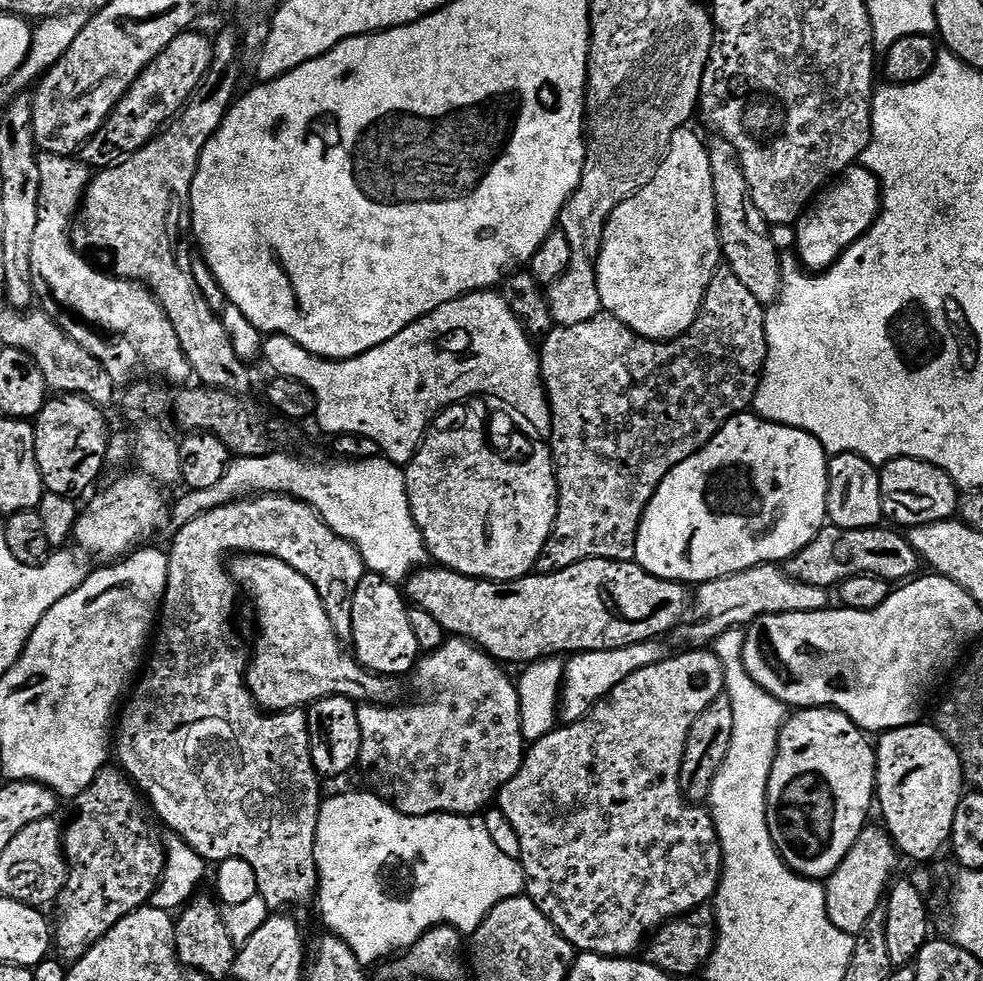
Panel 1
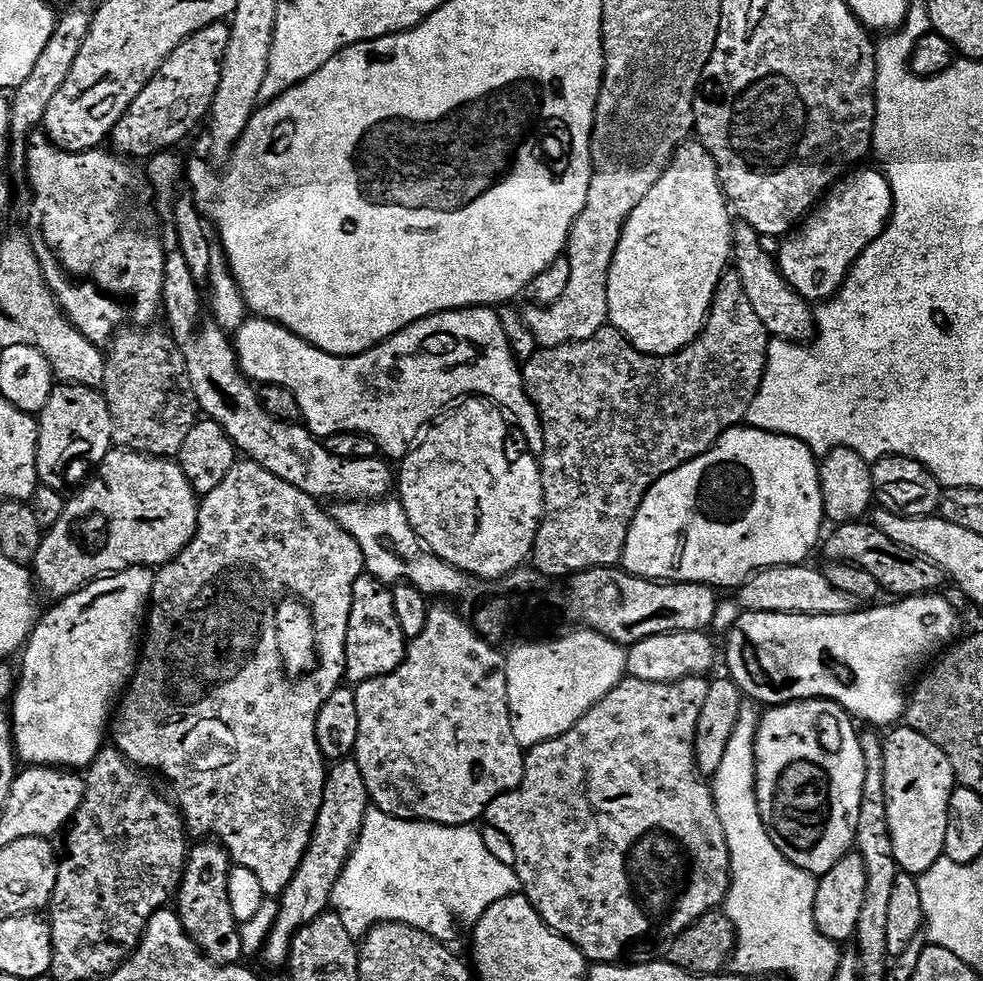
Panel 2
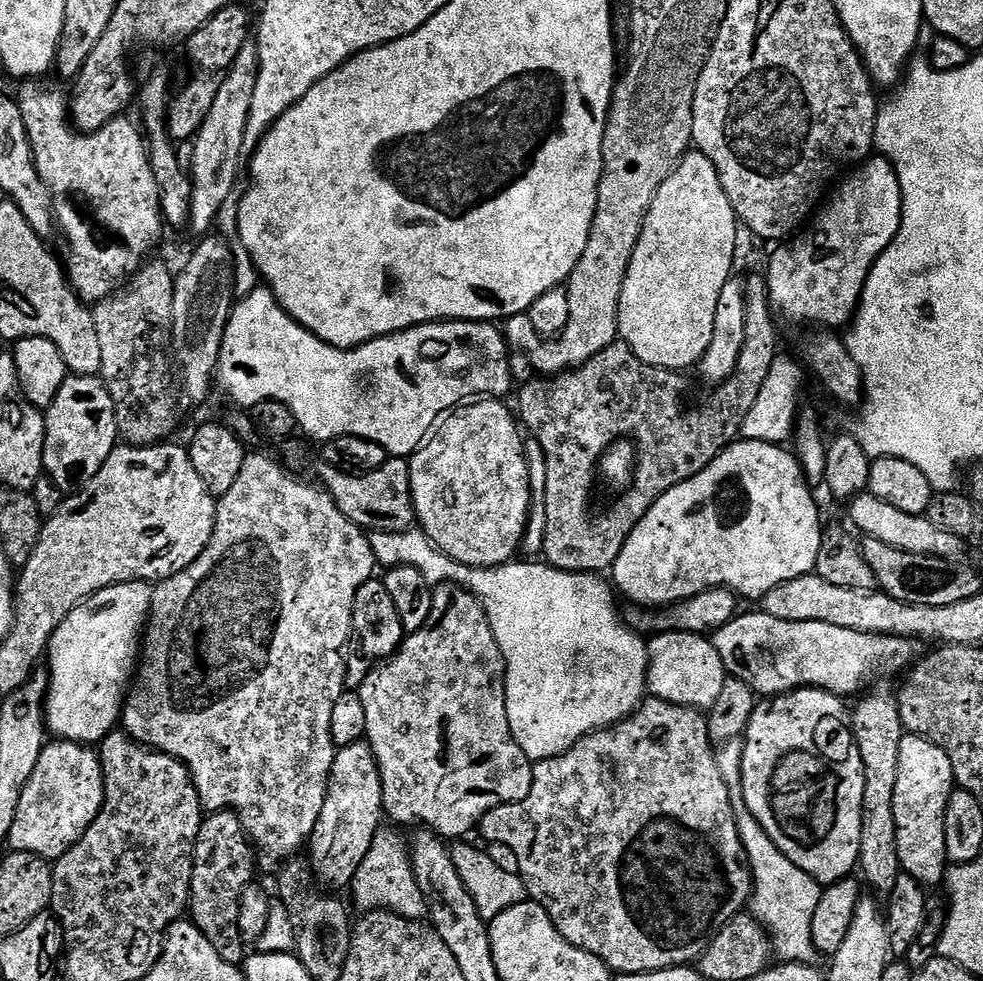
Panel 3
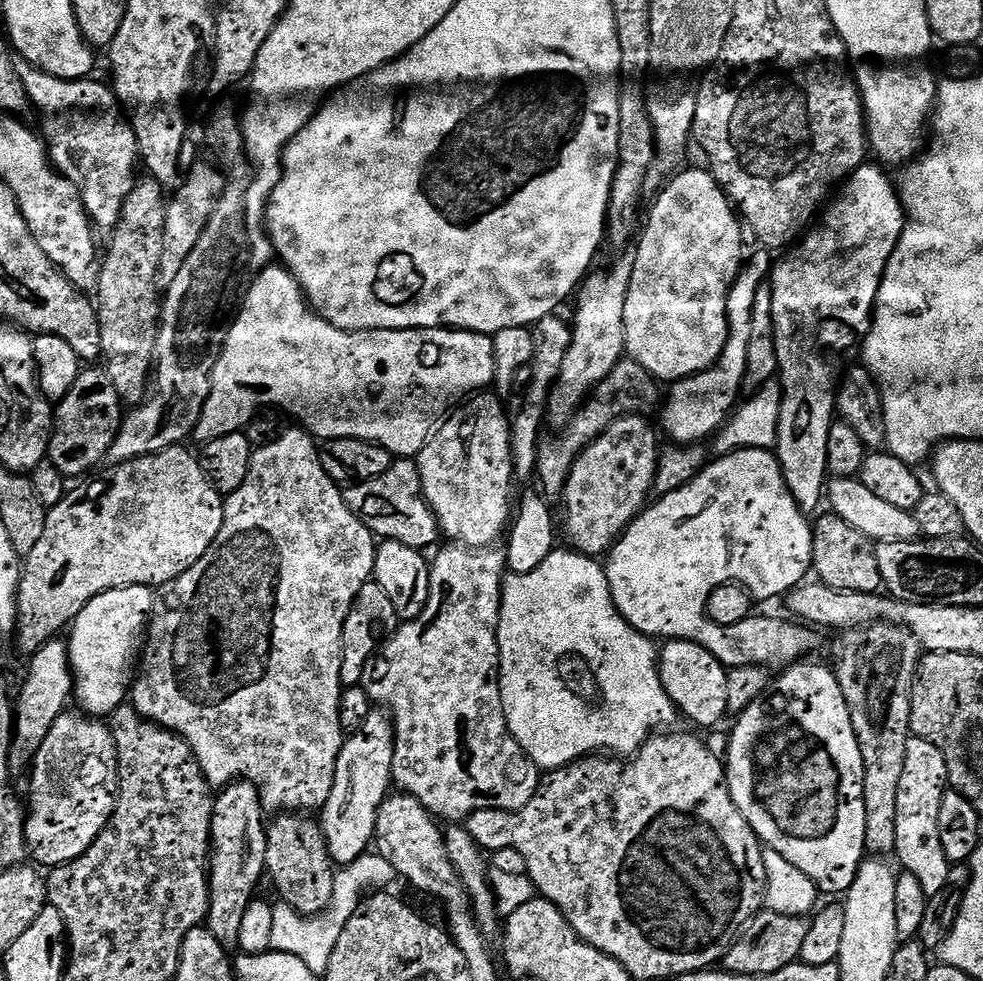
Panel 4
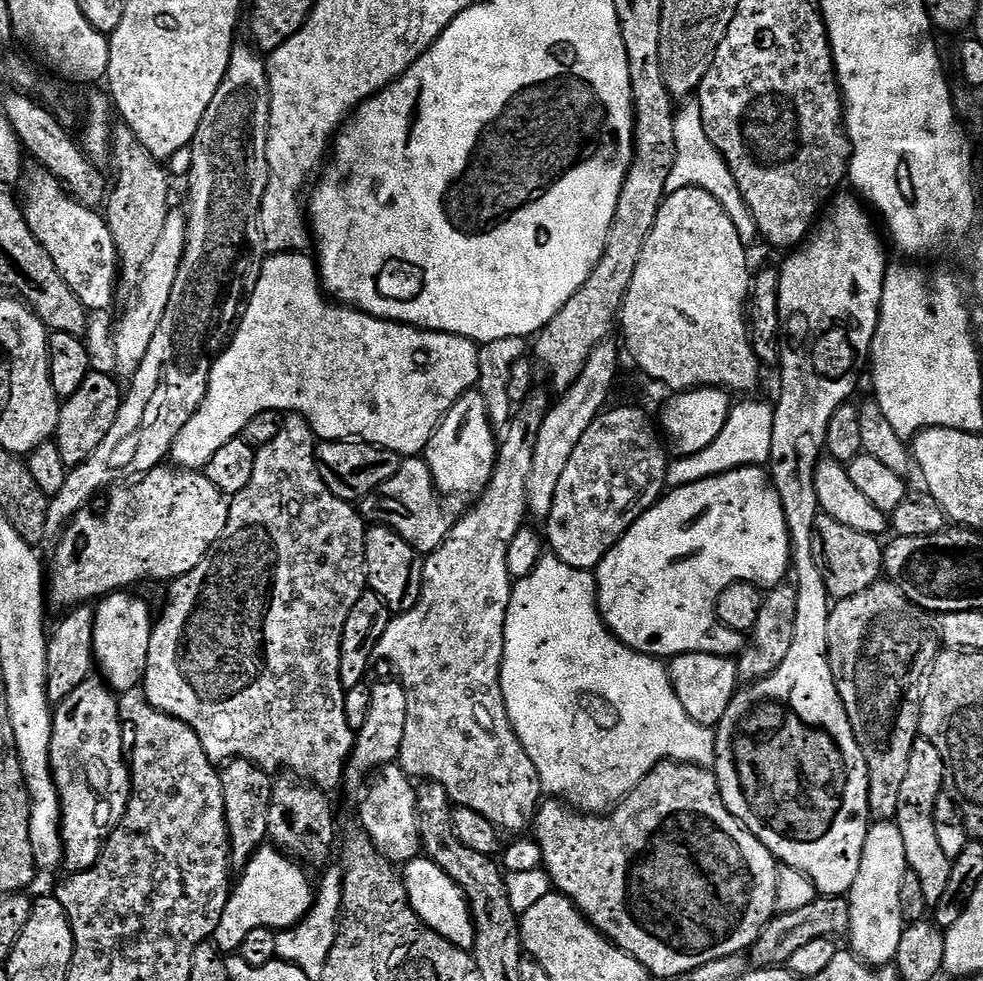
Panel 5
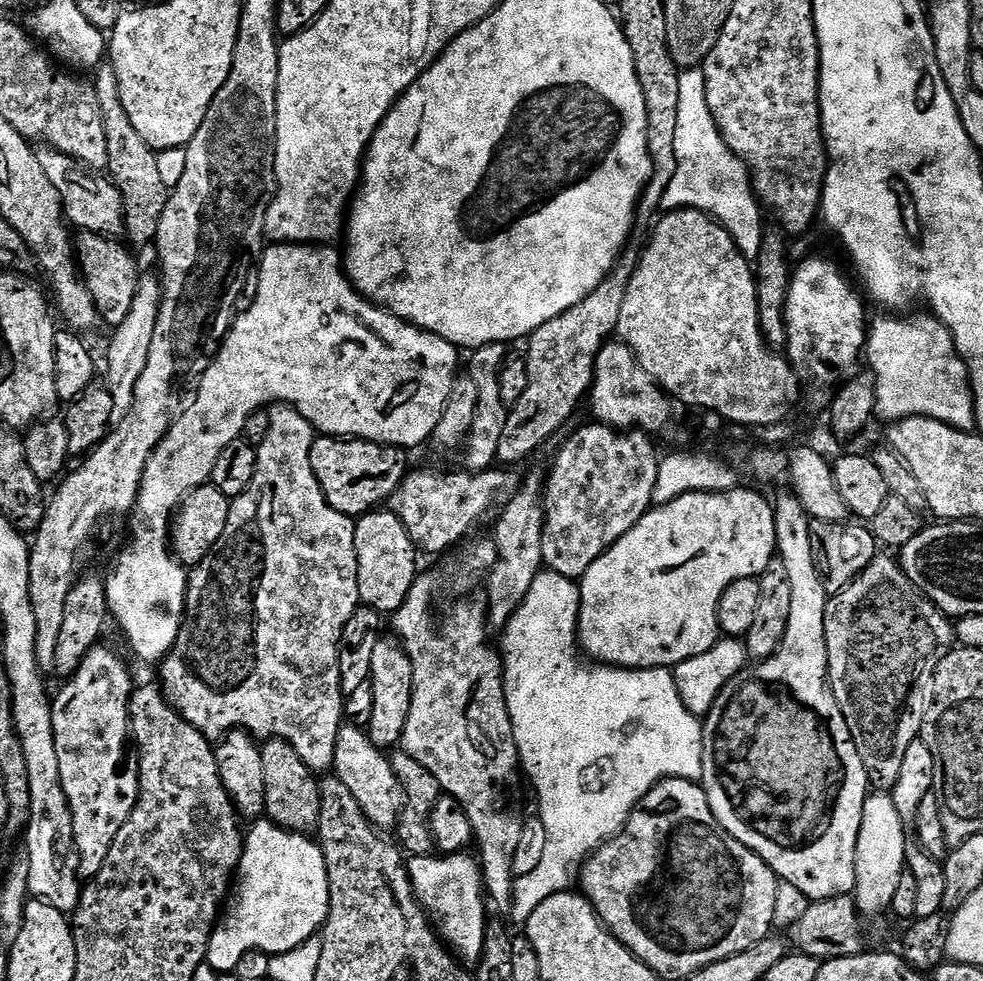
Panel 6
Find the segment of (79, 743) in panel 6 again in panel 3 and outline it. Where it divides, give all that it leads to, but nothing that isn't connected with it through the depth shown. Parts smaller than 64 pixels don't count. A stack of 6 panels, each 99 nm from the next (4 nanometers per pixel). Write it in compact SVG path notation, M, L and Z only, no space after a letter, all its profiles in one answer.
M72 740L45 743L38 766L34 766L34 774L30 774L30 782L26 782L20 795L18 814L14 814L14 826L8 831L7 847L55 862L82 839L103 805L104 771L99 751Z

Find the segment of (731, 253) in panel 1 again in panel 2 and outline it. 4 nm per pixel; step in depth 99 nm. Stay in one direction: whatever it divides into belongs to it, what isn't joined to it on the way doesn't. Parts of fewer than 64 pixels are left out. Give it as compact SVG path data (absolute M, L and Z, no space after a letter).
M740 222L732 230L732 260L734 271L742 278L746 286L746 296L750 304L762 318L769 337L777 340L788 340L792 344L808 344L816 339L816 313L813 305L798 295L790 282L780 273L777 257L764 249L765 241L748 223Z

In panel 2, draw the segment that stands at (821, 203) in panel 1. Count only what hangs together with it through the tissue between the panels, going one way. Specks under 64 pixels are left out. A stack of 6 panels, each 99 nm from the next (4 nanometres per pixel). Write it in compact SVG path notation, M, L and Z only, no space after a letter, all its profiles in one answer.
M861 167L852 170L836 181L826 195L813 207L810 215L803 221L799 230L793 231L783 241L778 251L780 273L790 282L796 293L809 302L823 302L832 299L846 282L850 270L856 265L856 259L883 234L892 216L892 197L894 186L883 171Z

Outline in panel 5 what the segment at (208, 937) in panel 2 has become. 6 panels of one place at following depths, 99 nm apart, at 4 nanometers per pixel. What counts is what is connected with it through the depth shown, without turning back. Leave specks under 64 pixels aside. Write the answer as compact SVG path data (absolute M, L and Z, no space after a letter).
M239 758L227 761L219 769L219 773L226 810L226 826L232 847L232 867L243 870L250 858L259 848L265 847L268 840L273 777L263 772L258 765Z

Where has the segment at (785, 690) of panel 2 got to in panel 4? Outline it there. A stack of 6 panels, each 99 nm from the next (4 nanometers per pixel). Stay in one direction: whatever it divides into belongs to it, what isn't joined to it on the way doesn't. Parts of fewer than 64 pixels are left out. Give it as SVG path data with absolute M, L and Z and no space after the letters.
M753 614L734 626L709 625L710 635L704 638L705 647L729 669L742 666L758 666L769 670L784 670L803 661L816 648L817 633L800 622L787 624L784 620L767 620L764 616Z

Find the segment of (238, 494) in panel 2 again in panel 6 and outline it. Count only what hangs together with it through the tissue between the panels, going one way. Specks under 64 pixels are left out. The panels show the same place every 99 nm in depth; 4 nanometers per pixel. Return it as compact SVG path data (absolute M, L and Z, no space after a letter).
M271 405L270 430L259 441L256 452L256 474L244 493L231 501L223 541L211 557L213 560L208 568L208 581L200 592L200 605L196 608L196 625L192 628L192 637L189 638L188 645L187 640L183 645L184 652L169 652L159 668L161 667L160 676L164 679L164 695L201 732L227 734L233 730L247 730L258 738L287 740L296 747L298 754L314 773L322 774L336 763L338 734L346 720L346 693L340 682L340 650L344 643L344 631L354 618L357 608L361 607L362 601L360 567L356 553L356 520L340 512L328 501L320 477L316 475L316 468L312 464L312 447L317 435L312 423L292 405Z

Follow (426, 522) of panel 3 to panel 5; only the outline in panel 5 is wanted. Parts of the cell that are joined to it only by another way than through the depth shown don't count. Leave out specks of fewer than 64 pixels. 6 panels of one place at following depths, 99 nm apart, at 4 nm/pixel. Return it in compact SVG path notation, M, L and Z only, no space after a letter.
M479 390L467 392L465 396L444 416L444 420L436 432L430 438L427 448L422 453L422 459L430 466L430 474L436 483L436 489L445 497L472 496L483 492L484 487L490 482L492 471L496 465L496 450L498 447L498 436L494 433L494 425L489 416L489 404L485 395Z

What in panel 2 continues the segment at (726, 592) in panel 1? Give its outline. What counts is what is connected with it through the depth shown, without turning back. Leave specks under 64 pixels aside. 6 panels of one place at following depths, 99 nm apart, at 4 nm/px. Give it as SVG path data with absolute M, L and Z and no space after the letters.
M785 564L782 568L765 568L749 580L745 580L739 589L738 603L741 609L749 612L777 612L778 614L798 614L799 616L841 616L844 612L853 611L854 602L842 590L834 590L818 567L808 568L804 564Z

